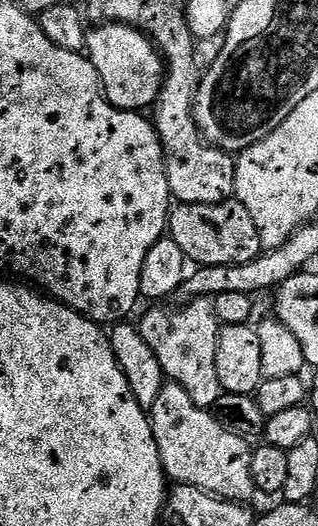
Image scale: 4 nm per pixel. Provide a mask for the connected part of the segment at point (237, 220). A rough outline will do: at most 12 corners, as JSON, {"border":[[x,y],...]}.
{"border":[[234,198],[176,203],[169,238],[192,265],[253,262],[264,251]]}

